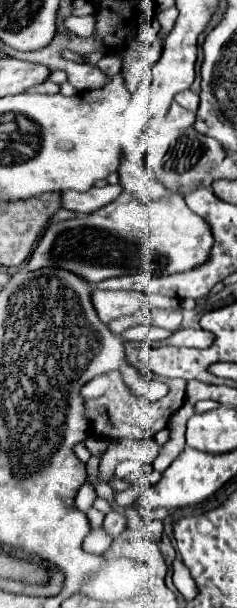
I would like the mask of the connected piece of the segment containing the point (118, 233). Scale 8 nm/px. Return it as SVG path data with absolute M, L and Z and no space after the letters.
M144 152L138 154L140 156L122 156L118 168L122 194L92 214L76 216L56 224L52 222L32 252L26 270L32 272L56 266L68 272L76 272L76 276L96 284L106 278L136 272L166 276L196 268L206 262L212 246L210 226L184 204L182 194L162 188L162 184L158 184L154 176L146 172Z

